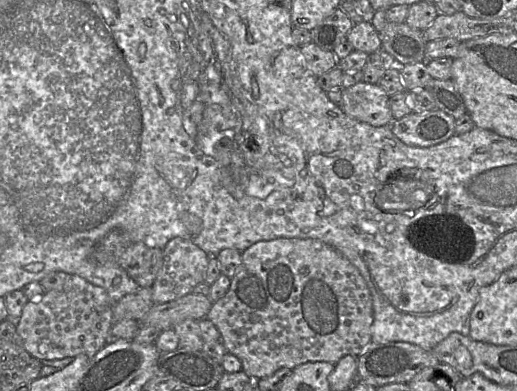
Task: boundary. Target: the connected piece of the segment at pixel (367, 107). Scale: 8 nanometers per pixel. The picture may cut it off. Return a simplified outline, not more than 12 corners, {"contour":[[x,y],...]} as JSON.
{"contour":[[361,81],[342,89],[341,109],[374,127],[391,124],[389,95]]}

